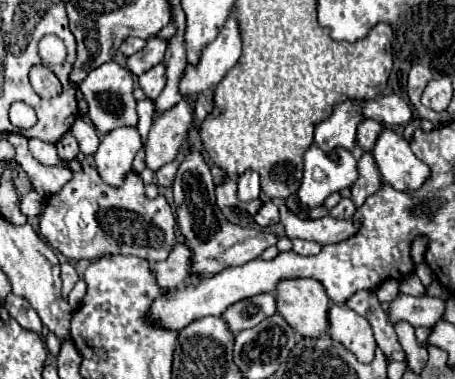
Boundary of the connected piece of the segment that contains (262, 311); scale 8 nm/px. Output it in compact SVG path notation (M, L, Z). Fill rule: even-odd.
M262 293L230 305L224 311L222 319L226 321L228 329L236 335L242 329L254 327L256 323L272 317L274 313L276 313L276 297L272 293Z

